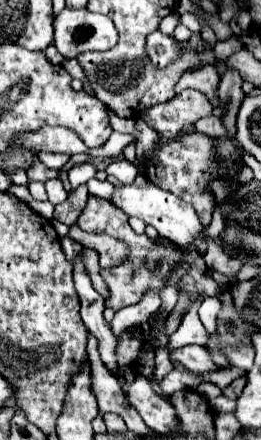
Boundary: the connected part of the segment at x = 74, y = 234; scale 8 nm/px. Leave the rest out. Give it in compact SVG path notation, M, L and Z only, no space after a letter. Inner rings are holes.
M71 225L67 235L69 235L73 241L77 241L79 245L97 251L97 255L99 255L99 265L101 265L103 269L115 267L115 265L119 265L121 261L125 261L127 245L121 243L119 239L113 239L113 237L109 237L109 235L87 233L87 231L81 231L77 225Z

